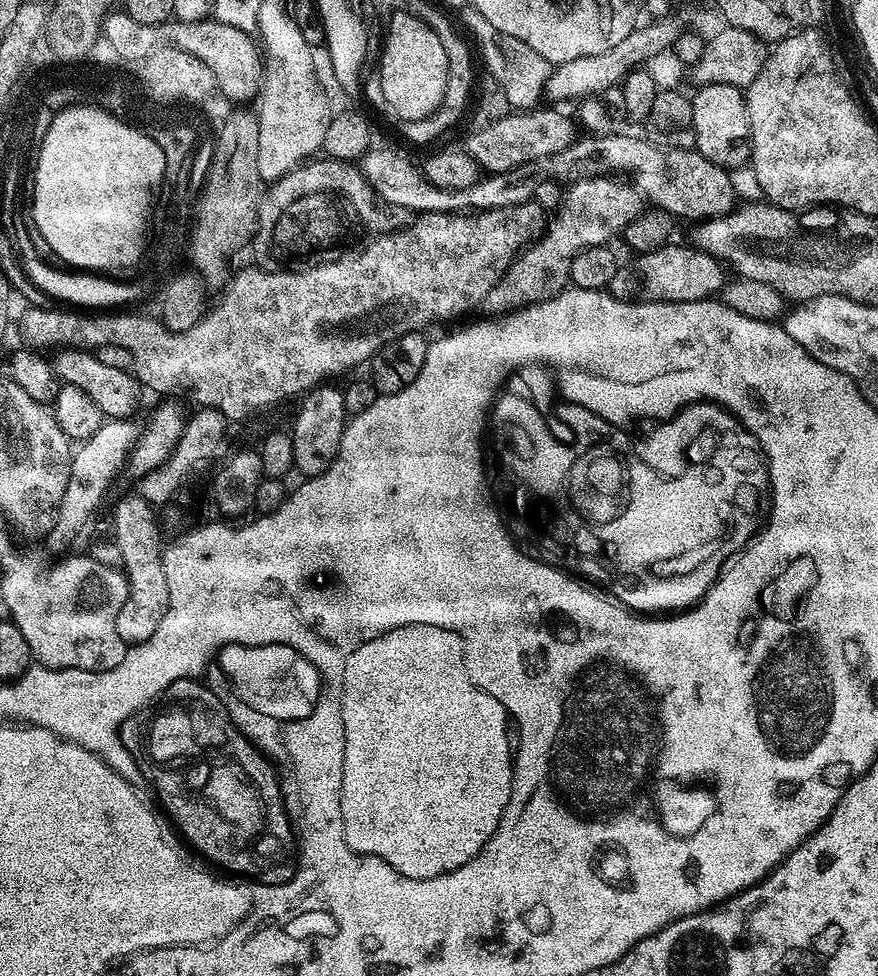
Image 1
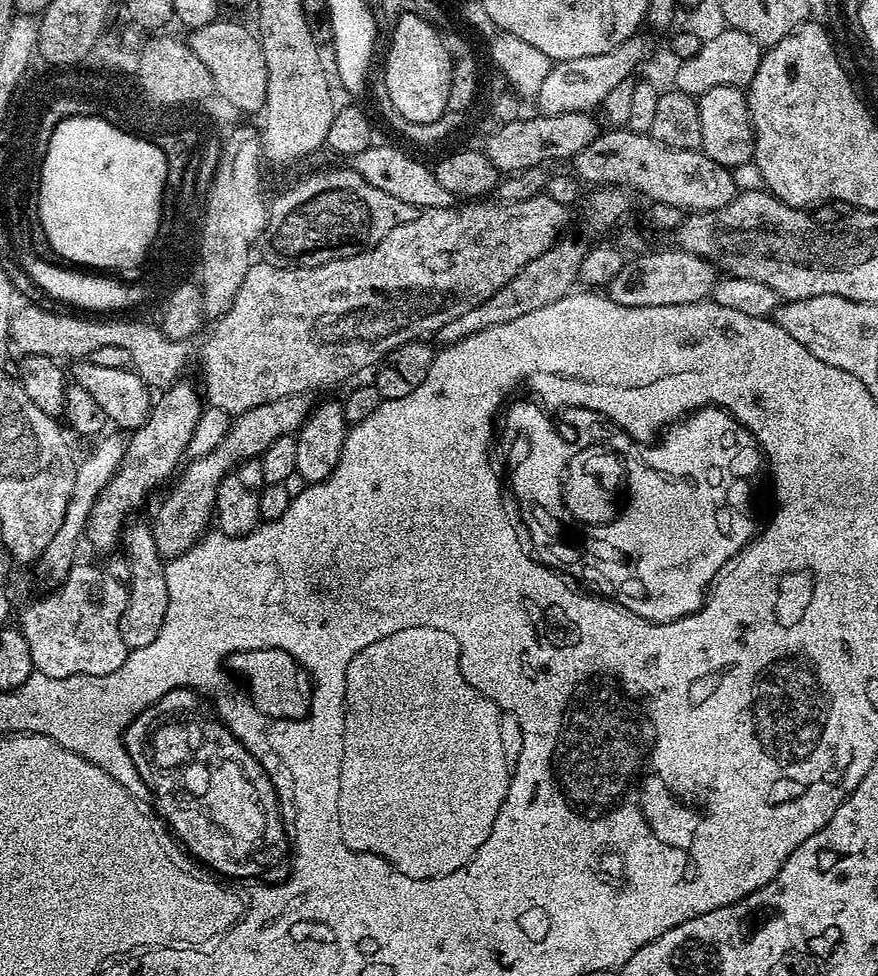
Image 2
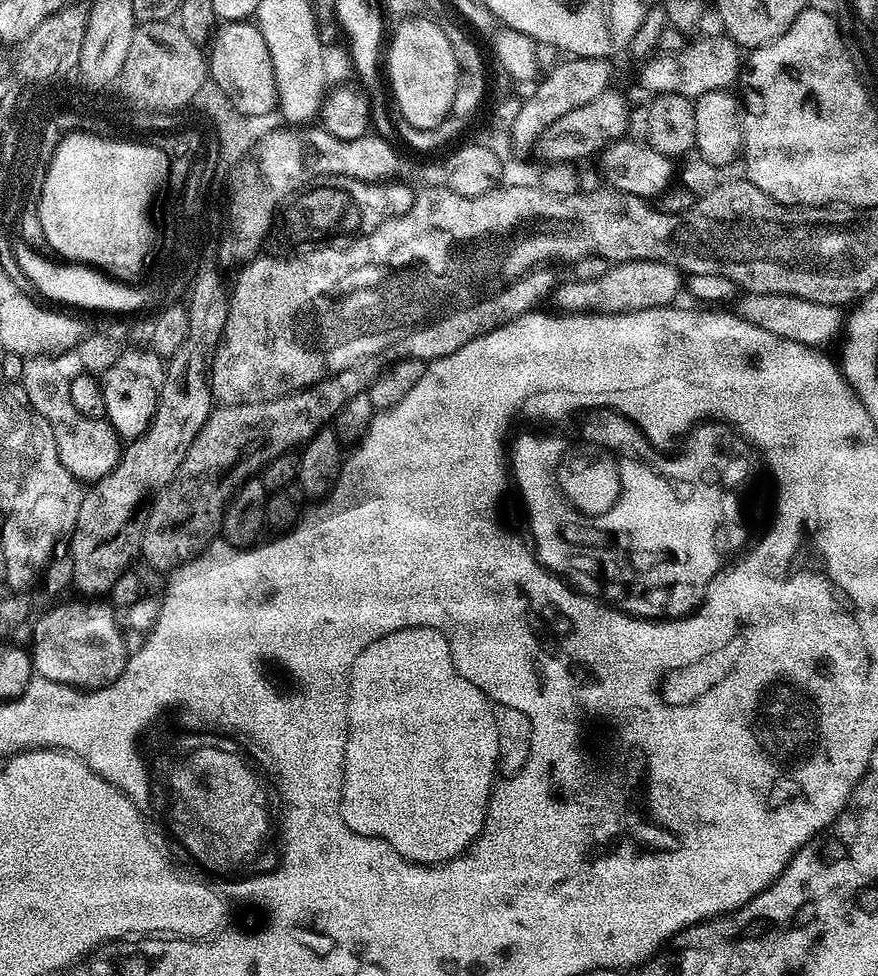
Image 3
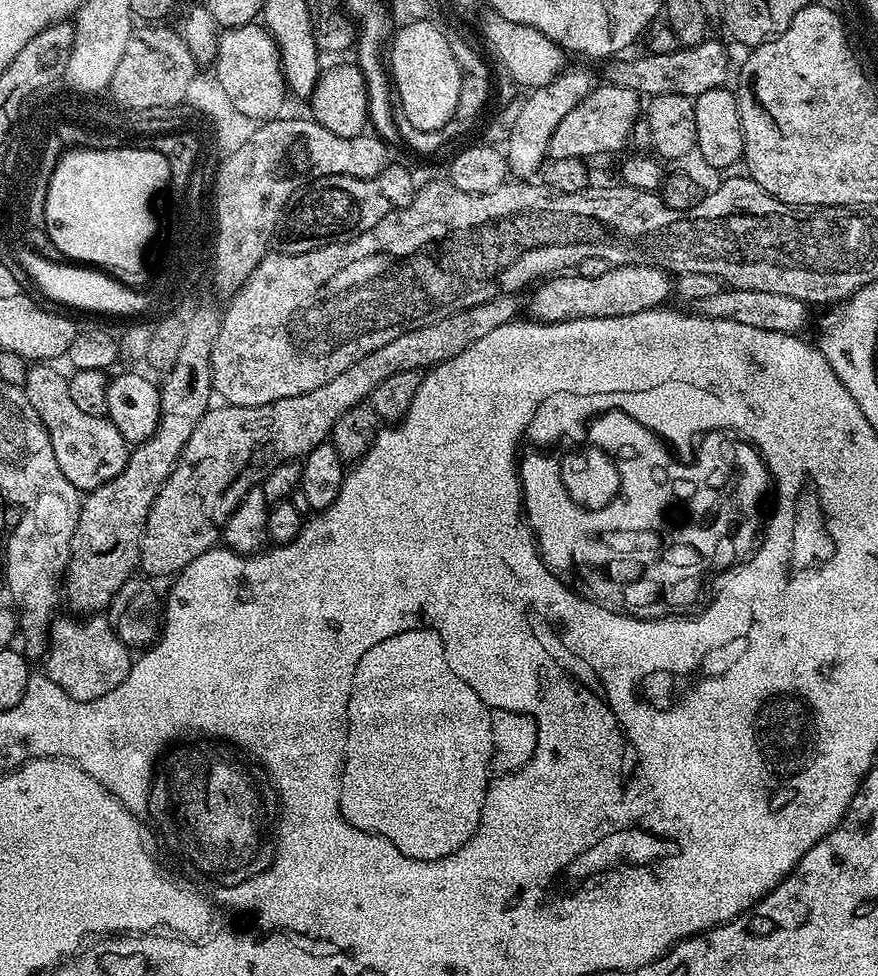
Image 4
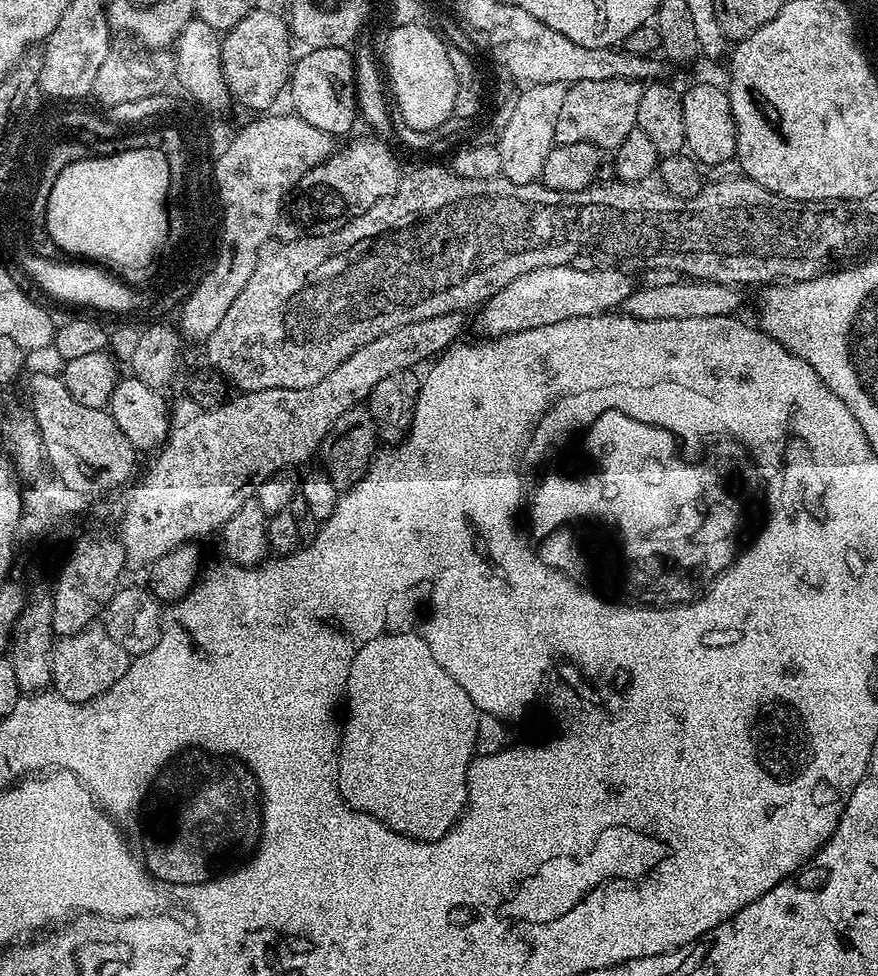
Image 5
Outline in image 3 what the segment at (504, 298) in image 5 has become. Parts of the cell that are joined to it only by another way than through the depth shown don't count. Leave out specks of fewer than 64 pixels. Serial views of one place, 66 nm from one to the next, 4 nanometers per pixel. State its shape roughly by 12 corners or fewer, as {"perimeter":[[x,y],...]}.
{"perimeter":[[622,260],[561,283],[569,312],[666,308],[685,287],[673,264]]}

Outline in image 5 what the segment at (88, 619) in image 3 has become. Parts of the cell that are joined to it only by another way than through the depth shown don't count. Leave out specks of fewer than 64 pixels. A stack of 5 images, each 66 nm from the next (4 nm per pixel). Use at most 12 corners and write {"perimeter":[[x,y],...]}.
{"perimeter":[[96,626],[56,641],[57,696],[84,706],[127,676],[130,657]]}

